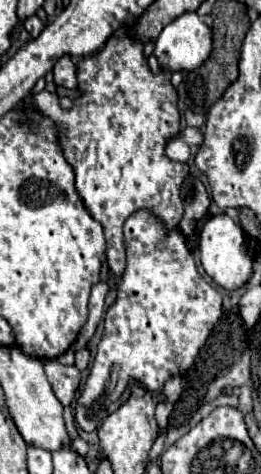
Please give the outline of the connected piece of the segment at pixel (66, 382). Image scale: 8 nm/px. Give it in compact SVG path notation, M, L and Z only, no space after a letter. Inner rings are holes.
M41 359L45 375L53 387L55 397L61 401L63 407L69 407L69 403L75 399L75 391L79 389L81 373L75 365L61 365L57 359Z

